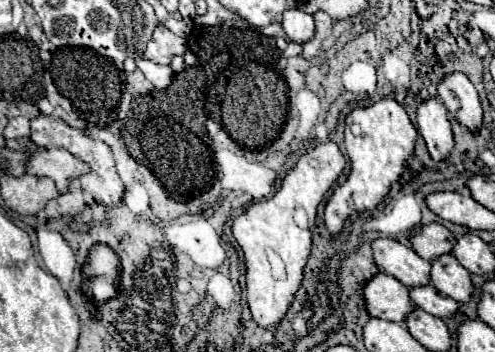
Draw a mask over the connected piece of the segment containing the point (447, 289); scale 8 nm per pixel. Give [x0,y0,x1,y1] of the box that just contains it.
[431,256,473,304]

